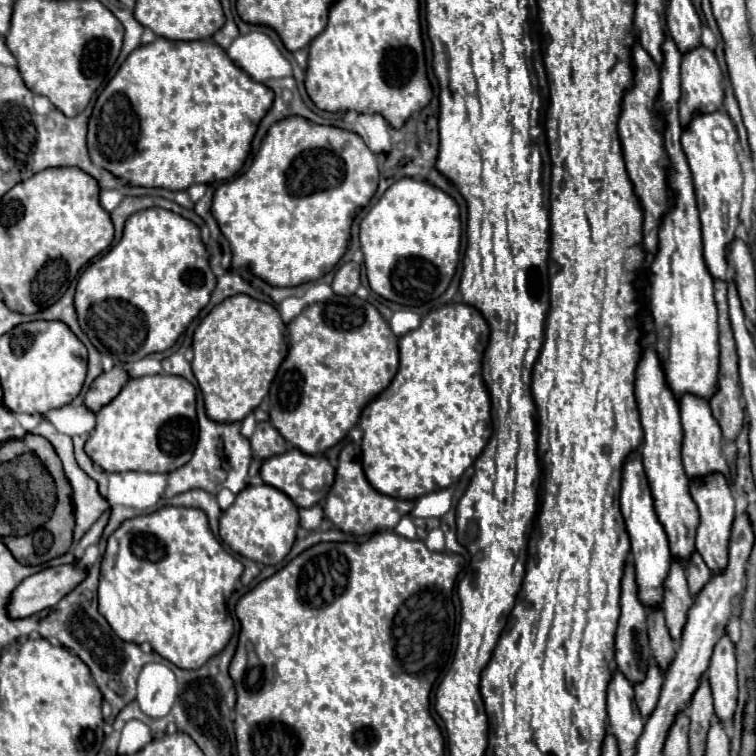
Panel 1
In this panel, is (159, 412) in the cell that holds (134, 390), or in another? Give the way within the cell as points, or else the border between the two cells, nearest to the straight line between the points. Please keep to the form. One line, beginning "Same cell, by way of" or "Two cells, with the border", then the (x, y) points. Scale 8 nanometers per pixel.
Same cell, by way of (152, 415)

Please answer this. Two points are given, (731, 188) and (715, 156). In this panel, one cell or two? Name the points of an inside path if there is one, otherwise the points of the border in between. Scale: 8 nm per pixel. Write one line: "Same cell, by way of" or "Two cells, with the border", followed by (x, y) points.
Same cell, by way of (734, 169)

